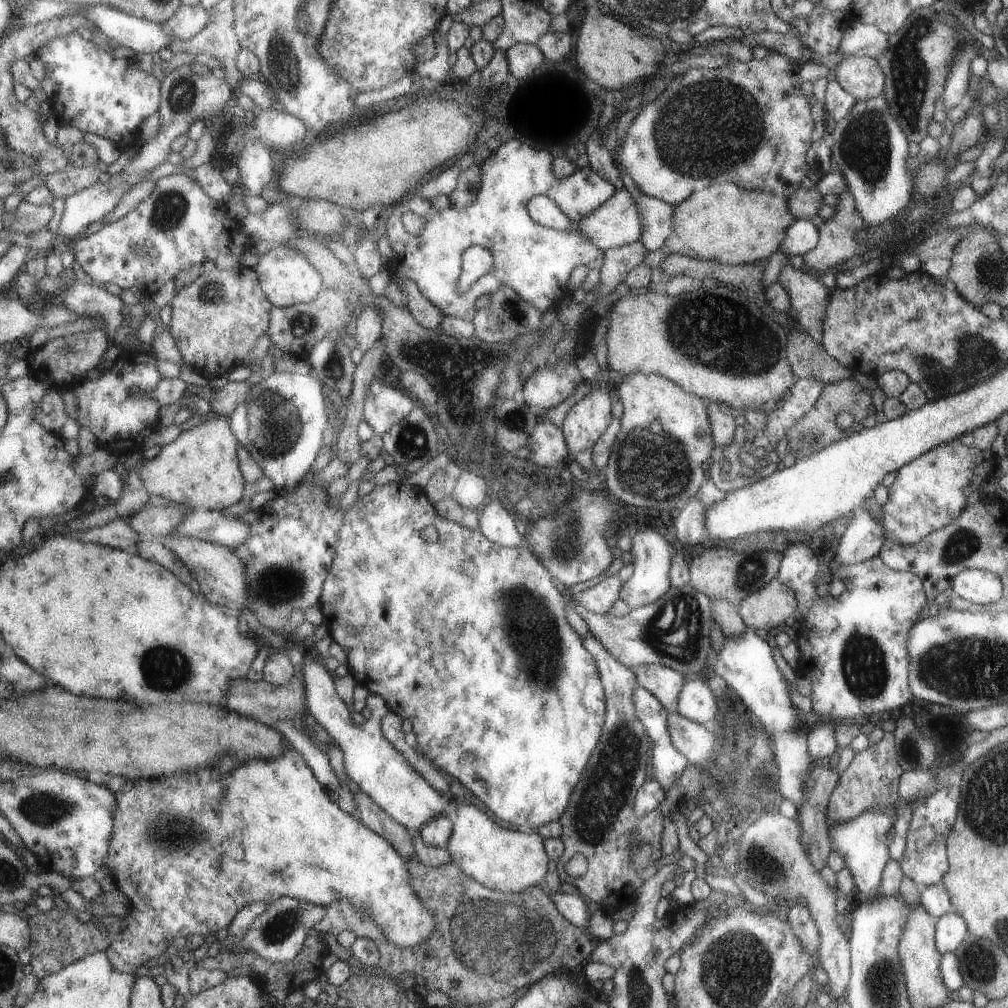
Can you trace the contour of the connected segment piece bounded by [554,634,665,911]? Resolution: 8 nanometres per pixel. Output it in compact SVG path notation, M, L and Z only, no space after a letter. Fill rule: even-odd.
M593 634L585 637L585 646L589 652L596 658L597 666L600 667L601 680L606 694L606 719L600 741L593 751L589 764L584 770L583 776L573 789L573 794L568 809L558 818L563 832L562 839L565 843L565 852L561 858L554 864L561 881L574 885L581 895L589 901L600 903L601 908L610 910L614 908L634 907L637 905L638 892L645 884L646 880L652 879L659 868L653 864L647 869L638 869L632 863L632 842L641 841L643 844L649 843L655 853L661 850L661 832L663 832L663 817L661 809L655 809L648 812L643 818L634 817L634 805L636 796L640 788L647 782L647 764L649 764L649 754L654 744L649 740L648 732L644 722L636 713L634 706L633 693L639 686L637 682L636 671L625 666L612 652ZM575 854L584 854L589 861L587 872L580 877L571 876L566 870L567 862Z

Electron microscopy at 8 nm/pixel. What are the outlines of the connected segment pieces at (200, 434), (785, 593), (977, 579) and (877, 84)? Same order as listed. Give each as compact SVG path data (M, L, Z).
M213 415L197 426L181 432L174 441L162 447L156 457L144 459L141 462L140 475L151 496L162 496L170 501L189 505L195 510L223 510L244 498L247 482L240 467L240 448L240 440L232 431L232 418Z
M773 577L760 589L754 590L735 604L735 608L746 628L771 629L781 624L787 614L796 610L796 597L784 583Z
M965 569L957 573L950 582L952 597L963 598L975 604L1003 602L1000 577L983 569Z
M844 55L834 66L835 81L856 101L876 97L882 92L884 72L869 57Z

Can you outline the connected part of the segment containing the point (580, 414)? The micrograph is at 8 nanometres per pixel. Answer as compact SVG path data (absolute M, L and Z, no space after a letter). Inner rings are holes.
M593 390L566 414L562 429L569 457L576 452L592 450L613 422L613 400L607 390Z

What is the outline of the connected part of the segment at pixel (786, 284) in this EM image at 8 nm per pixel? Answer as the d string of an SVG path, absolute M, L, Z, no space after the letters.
M787 262L780 268L776 281L792 298L797 311L794 320L797 328L807 332L813 342L821 343L821 319L831 288L823 286L816 278L817 275L795 269Z

